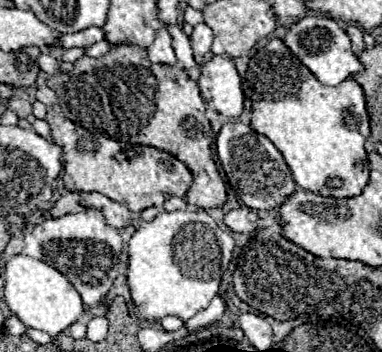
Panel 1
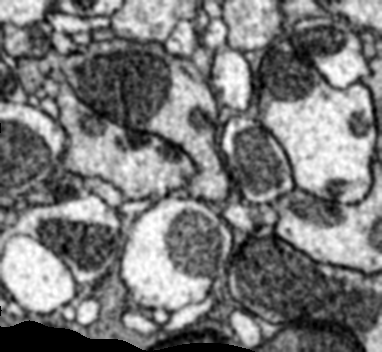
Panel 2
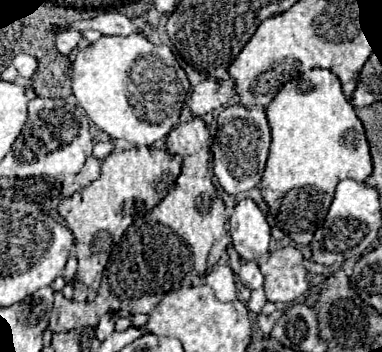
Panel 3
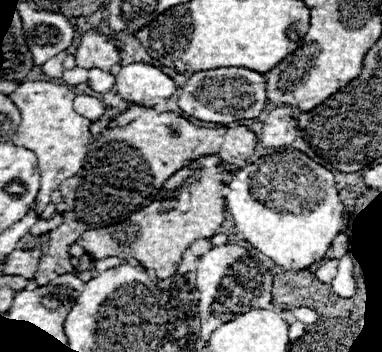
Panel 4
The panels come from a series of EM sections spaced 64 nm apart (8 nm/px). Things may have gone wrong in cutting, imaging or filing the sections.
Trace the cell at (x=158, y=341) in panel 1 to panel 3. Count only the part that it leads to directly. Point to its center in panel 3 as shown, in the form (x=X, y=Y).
(x=68, y=39)

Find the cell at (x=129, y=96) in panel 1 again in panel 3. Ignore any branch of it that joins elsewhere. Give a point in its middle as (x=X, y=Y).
(x=163, y=250)

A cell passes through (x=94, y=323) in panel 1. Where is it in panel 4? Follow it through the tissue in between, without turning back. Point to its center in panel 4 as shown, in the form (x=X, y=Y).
(x=307, y=314)

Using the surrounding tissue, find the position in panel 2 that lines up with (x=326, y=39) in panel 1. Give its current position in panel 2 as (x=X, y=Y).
(x=342, y=42)

